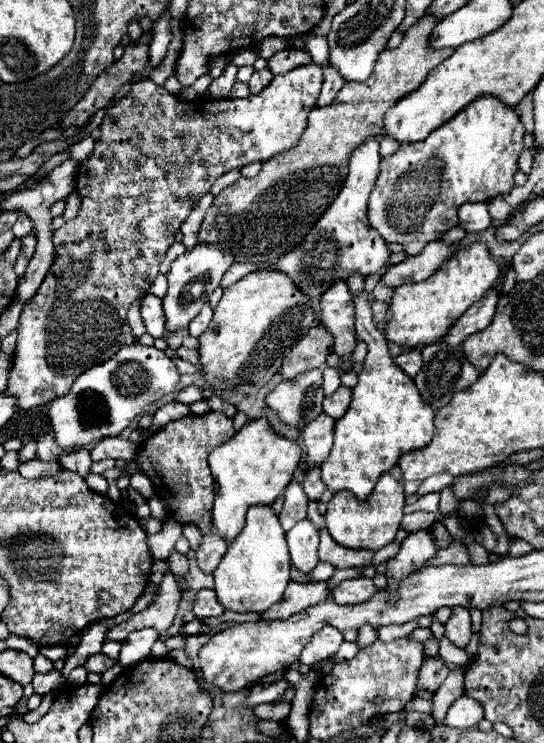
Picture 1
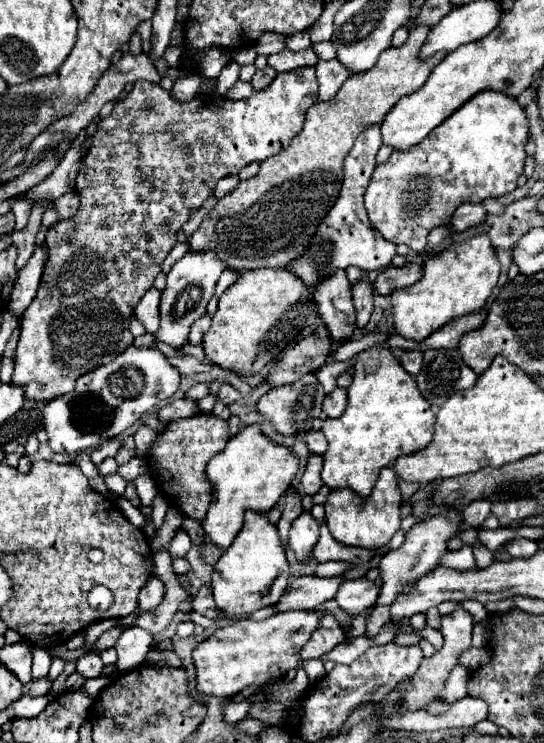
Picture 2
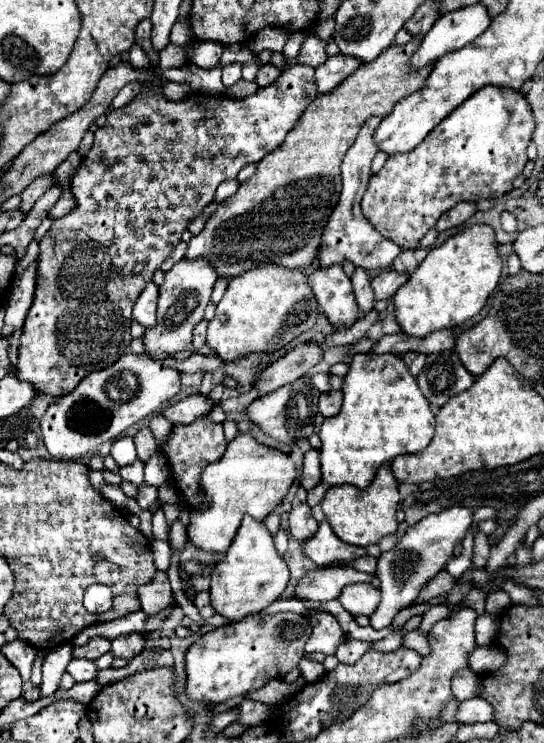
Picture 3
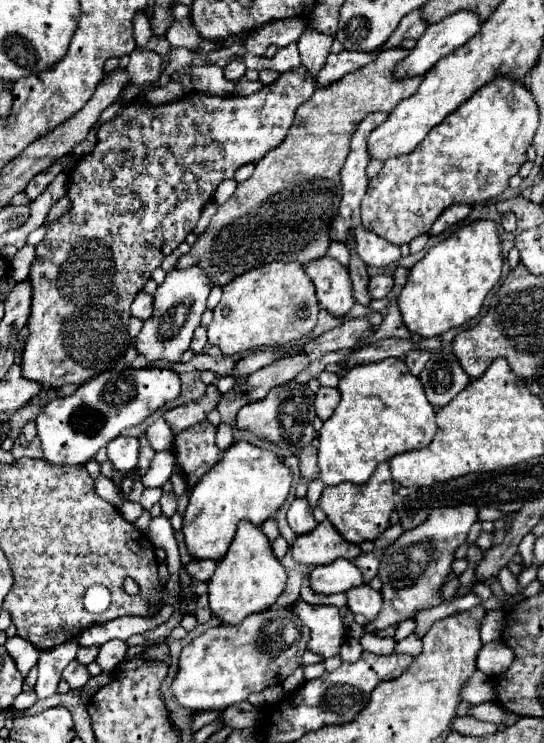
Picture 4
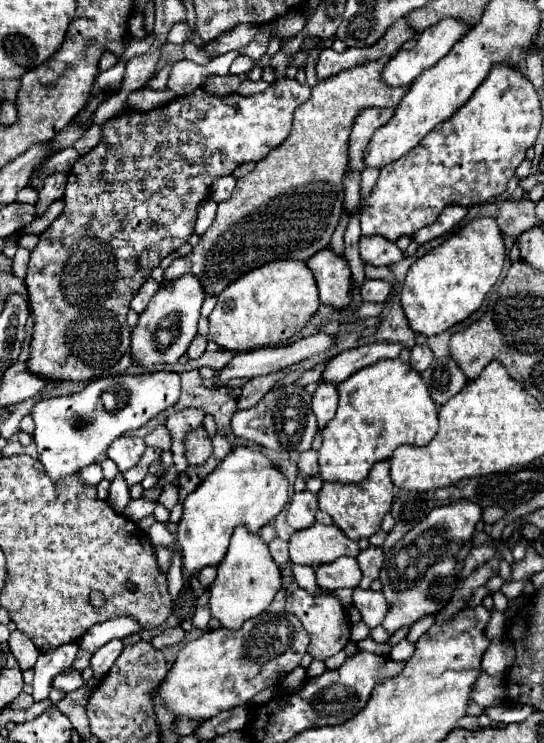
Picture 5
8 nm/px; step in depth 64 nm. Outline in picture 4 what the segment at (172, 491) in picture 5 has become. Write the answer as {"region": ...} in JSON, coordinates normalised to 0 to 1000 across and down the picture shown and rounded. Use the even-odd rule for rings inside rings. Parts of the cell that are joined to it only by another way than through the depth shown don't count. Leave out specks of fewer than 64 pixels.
{"region":[[[301,665],[294,670],[294,681],[298,681],[298,689],[305,697],[313,697],[324,689],[324,673],[327,673],[324,665]]]}

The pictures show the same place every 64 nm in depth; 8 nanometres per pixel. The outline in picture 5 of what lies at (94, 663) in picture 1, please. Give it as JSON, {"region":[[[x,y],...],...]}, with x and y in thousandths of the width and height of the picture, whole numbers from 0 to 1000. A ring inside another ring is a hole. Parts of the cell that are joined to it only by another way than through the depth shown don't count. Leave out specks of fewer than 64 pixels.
{"region":[[[140,902],[110,904],[110,907],[99,913],[99,926],[114,929],[118,934],[143,929],[151,921],[154,921],[154,918],[151,918],[151,913],[147,913],[147,904],[140,904]]]}

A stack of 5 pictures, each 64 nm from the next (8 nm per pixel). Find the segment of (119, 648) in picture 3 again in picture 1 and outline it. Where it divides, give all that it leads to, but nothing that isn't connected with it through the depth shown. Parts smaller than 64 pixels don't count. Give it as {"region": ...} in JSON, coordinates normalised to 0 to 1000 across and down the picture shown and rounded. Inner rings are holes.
{"region":[[[279,845],[246,848],[235,853],[235,859],[224,864],[224,875],[217,883],[217,896],[243,899],[254,891],[268,888],[276,883],[279,867],[290,861],[290,851]]]}

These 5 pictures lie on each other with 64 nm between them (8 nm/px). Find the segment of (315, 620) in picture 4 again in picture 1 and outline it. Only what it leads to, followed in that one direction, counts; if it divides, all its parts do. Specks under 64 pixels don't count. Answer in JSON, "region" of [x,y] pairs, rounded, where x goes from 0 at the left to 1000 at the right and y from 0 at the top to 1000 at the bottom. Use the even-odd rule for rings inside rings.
{"region":[[[599,840],[588,851],[581,851],[574,856],[574,861],[559,869],[555,880],[551,880],[551,891],[555,894],[566,894],[566,896],[577,896],[592,888],[603,888],[625,869],[629,864],[629,851],[607,840]]]}

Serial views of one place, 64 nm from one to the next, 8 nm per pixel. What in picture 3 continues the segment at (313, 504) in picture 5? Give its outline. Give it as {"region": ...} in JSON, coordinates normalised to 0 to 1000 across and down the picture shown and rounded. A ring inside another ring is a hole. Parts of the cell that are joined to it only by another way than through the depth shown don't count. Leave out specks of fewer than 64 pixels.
{"region":[[[563,676],[544,678],[544,681],[533,686],[529,700],[533,700],[533,719],[537,719],[537,724],[544,724],[548,729],[566,727],[566,724],[581,716],[581,711],[585,711],[585,703],[577,700],[574,686],[570,686],[570,681],[566,681]]]}

